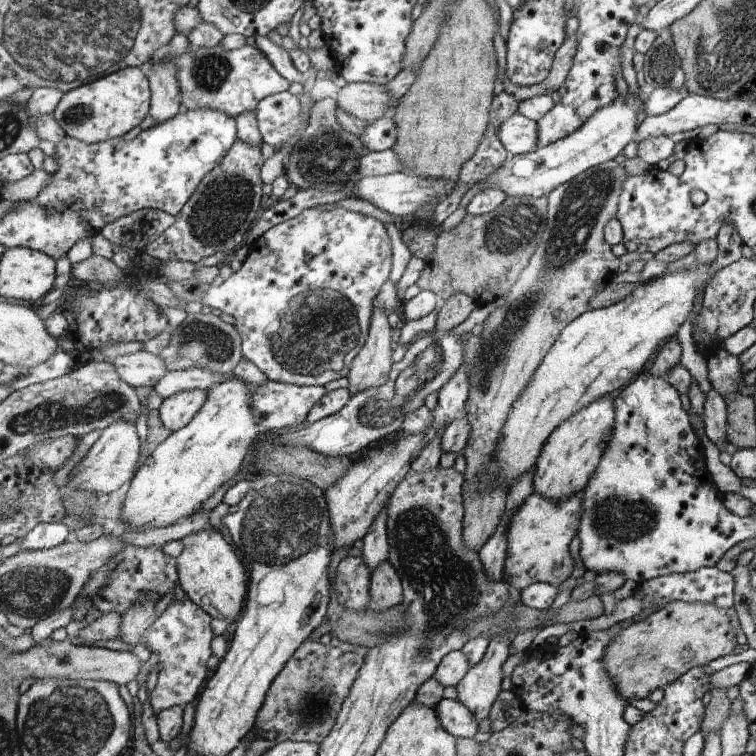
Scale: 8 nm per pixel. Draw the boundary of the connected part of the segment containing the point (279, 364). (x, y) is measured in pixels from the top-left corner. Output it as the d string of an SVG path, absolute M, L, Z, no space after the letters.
M317 206L307 208L293 219L275 225L249 245L249 254L241 268L230 277L224 279L219 286L211 286L201 304L217 308L221 312L232 315L235 325L242 336L242 355L254 363L268 379L279 382L289 382L299 386L327 386L329 382L349 376L351 364L365 346L369 326L375 312L375 298L381 292L383 284L389 280L393 270L394 244L386 224L371 216L351 212L343 208L333 210L316 210Z

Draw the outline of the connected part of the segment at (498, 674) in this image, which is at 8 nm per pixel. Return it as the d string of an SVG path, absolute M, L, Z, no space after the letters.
M499 636L490 642L487 656L470 668L467 676L456 686L456 699L473 712L477 722L489 717L495 700L506 689L503 664L511 654L511 640L507 636Z

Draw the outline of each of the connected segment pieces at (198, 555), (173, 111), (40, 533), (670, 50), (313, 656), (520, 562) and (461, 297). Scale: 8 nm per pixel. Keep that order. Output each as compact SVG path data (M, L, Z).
M217 529L201 530L182 540L184 549L178 556L180 584L185 594L206 610L213 618L225 620L231 624L237 620L241 608L245 608L247 590L247 572L235 547Z
M177 32L145 66L152 90L150 116L155 125L170 121L184 109L179 64L171 62L171 58L181 58L190 47L190 38Z
M65 521L45 522L35 526L22 540L21 549L43 550L55 546L72 538L73 532Z
M671 28L661 29L658 33L653 48L644 55L645 81L654 89L686 88L686 73Z
M319 640L304 641L271 685L256 722L260 736L276 744L283 741L321 744L335 728L369 654L371 647L351 642L331 646Z
M583 492L565 500L551 500L533 493L515 514L510 525L509 554L504 581L521 590L539 582L563 584L573 574L571 542L578 537L583 516Z
M457 293L449 300L441 302L436 330L445 333L457 328L471 316L476 304L477 301L465 293Z

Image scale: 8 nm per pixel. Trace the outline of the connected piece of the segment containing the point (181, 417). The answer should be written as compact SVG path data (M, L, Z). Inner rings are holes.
M195 388L165 398L159 406L163 424L173 433L186 427L206 404L209 396L207 390Z

